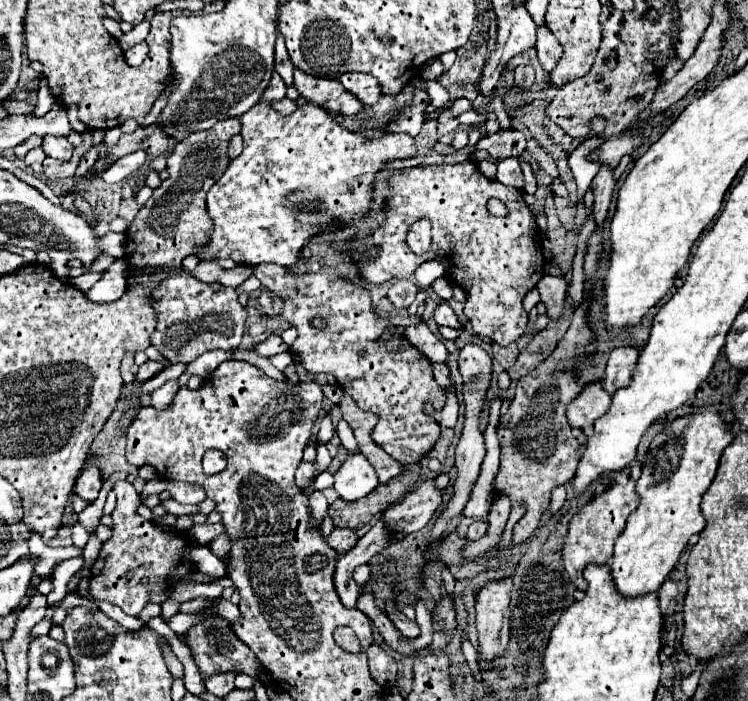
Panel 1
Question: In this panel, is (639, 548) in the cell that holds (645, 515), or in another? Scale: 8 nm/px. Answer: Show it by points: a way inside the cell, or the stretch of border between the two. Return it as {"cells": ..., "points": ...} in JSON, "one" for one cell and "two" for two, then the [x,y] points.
{"cells":"one","points":[[652,531]]}

